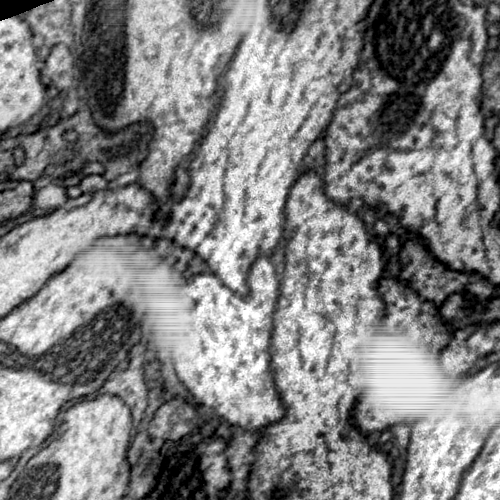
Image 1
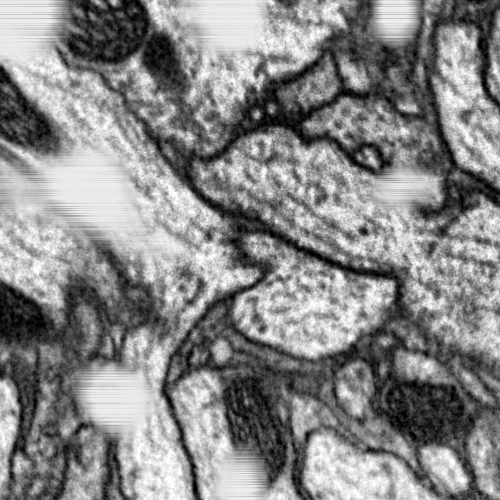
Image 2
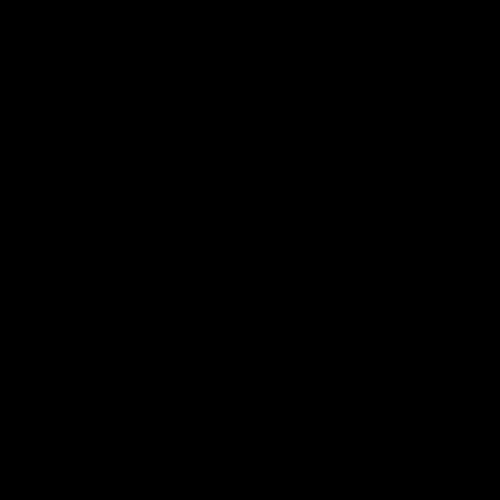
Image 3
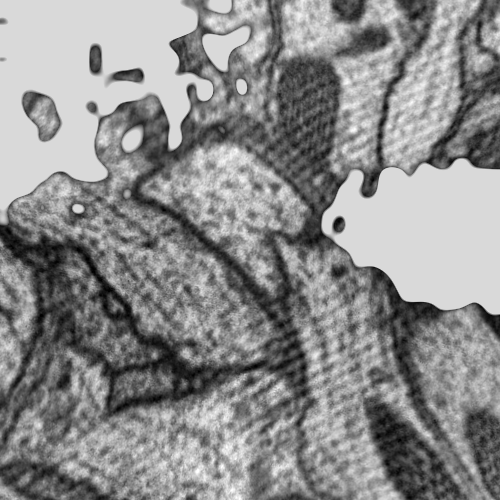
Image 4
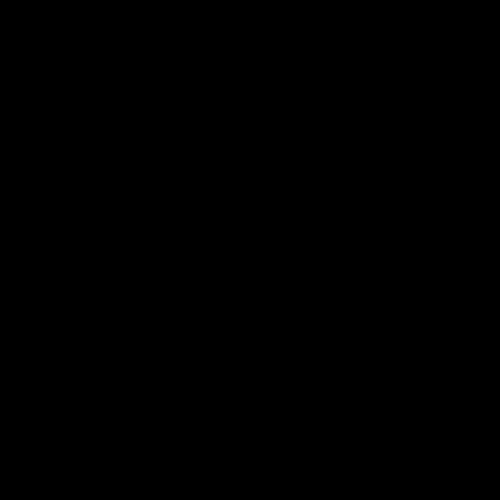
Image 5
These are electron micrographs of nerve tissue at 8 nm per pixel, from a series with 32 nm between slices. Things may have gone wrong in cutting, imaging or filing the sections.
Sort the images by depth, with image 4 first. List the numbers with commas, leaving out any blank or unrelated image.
4, 2, 1

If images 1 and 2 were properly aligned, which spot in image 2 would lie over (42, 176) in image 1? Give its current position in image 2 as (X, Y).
(79, 415)

